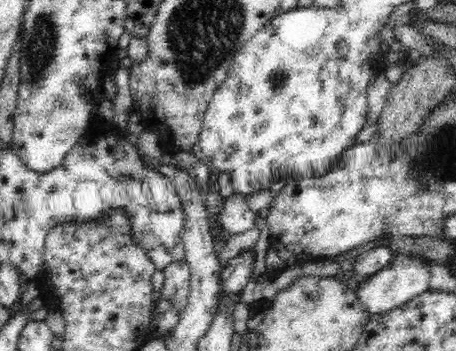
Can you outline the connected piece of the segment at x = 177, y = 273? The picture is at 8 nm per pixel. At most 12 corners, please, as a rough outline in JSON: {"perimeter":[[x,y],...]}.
{"perimeter":[[185,260],[167,265],[161,298],[180,313],[188,303],[191,271]]}

